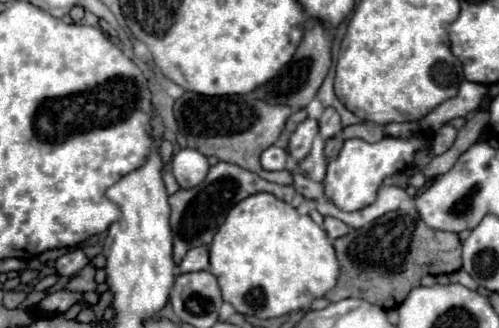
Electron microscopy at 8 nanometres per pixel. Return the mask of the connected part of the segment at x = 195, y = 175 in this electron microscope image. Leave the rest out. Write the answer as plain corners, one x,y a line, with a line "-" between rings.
182,148
172,158
172,172
180,188
198,186
210,170
208,158
194,148

